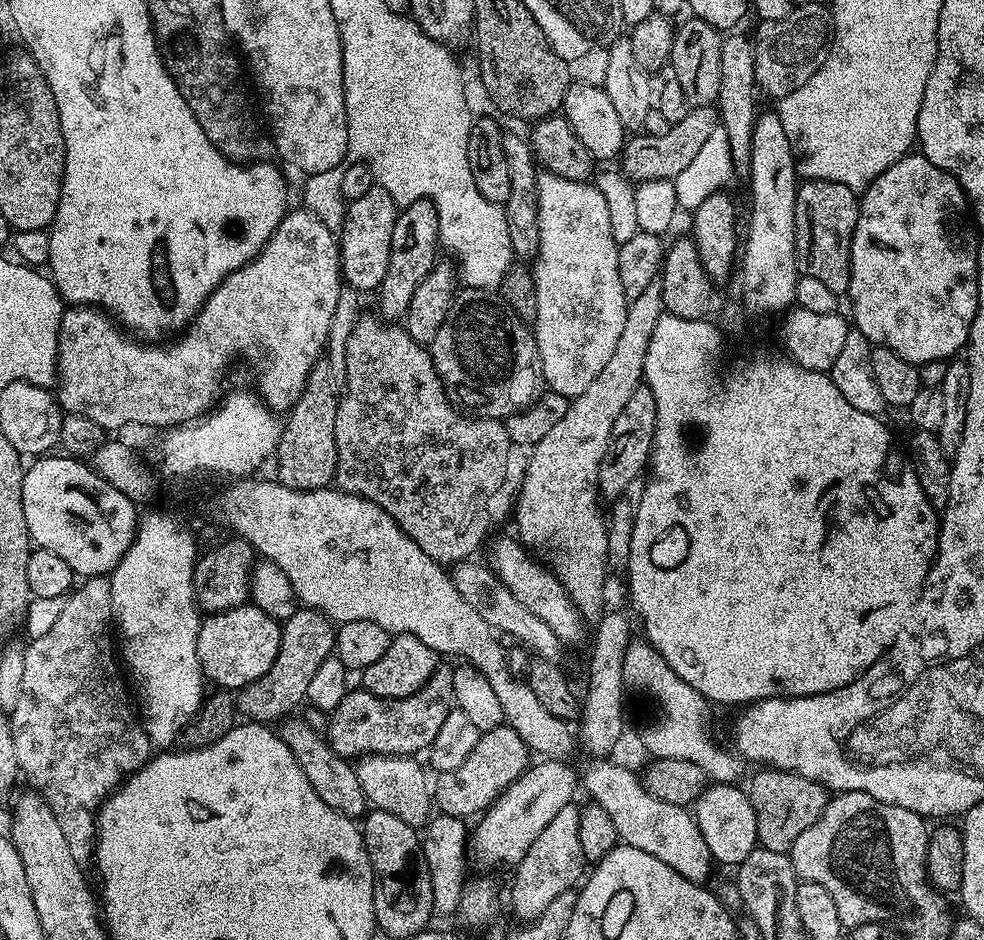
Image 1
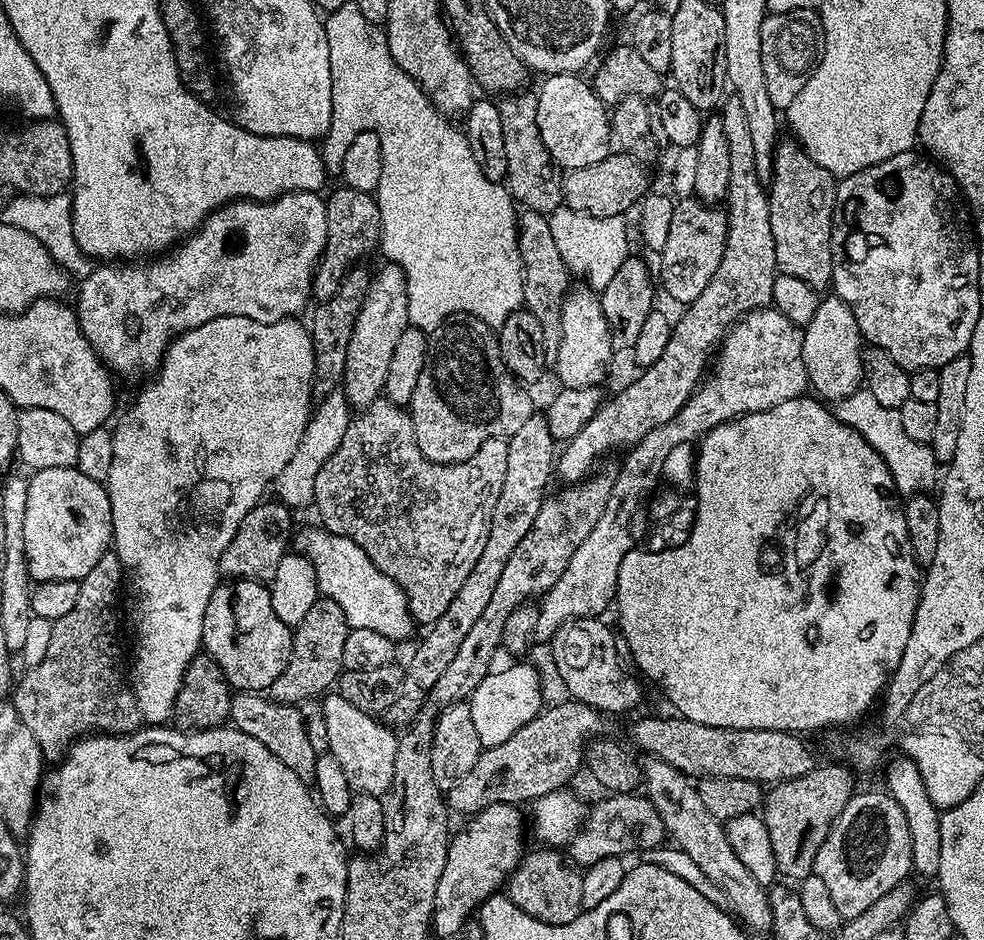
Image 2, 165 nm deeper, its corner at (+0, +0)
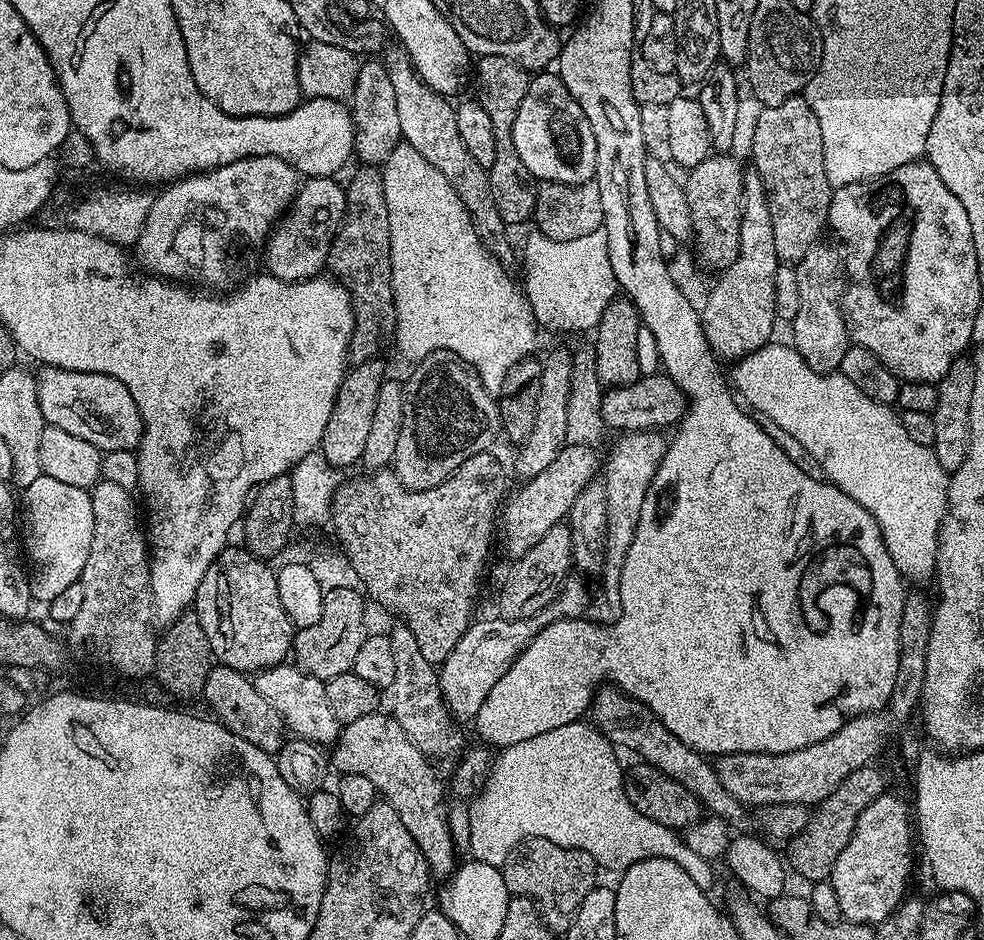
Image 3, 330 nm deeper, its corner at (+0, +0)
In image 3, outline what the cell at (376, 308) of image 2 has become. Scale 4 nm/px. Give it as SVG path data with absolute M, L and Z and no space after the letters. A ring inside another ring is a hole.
M377 358L367 362L356 362L345 371L344 381L338 390L338 398L334 398L334 410L330 414L330 422L326 422L326 430L320 439L318 449L324 461L337 470L345 470L351 464L359 465L364 458L366 438L374 423L374 409L378 403L378 390L384 385L383 359Z

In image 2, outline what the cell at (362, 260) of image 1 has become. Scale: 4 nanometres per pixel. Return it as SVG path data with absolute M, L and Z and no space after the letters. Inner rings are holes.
M337 186L332 197L327 197L326 203L326 246L320 256L320 263L316 266L316 273L312 275L312 296L317 301L334 298L346 273L357 262L363 261L360 259L367 252L375 253L380 243L380 215L373 193Z

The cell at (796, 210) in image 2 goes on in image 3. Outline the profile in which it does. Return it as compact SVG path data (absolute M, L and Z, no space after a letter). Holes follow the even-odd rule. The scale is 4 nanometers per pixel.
M803 95L786 98L778 106L761 107L756 116L756 125L752 128L752 164L764 180L764 189L770 206L770 222L774 226L774 250L785 264L795 265L814 245L821 243L820 236L829 227L828 211L832 201L832 183L826 178L826 162L822 158L822 129L818 127L818 118L810 110Z

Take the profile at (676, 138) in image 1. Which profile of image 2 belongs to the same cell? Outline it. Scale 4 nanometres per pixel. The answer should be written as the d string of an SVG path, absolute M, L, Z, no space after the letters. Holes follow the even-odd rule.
M609 154L602 162L571 169L562 180L562 200L585 216L624 216L627 208L639 205L649 191L648 172L641 161L623 154Z

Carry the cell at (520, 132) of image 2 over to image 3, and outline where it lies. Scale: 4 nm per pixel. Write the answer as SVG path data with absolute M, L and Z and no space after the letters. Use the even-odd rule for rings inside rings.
M482 56L474 64L474 86L476 82L475 99L479 100L482 110L490 118L490 123L494 125L494 166L486 169L488 181L490 182L490 194L494 194L494 206L498 214L502 217L505 225L524 224L533 219L536 210L536 188L534 187L534 178L522 166L522 158L518 158L518 150L514 150L514 118L518 118L518 106L522 106L522 98L526 98L528 89L529 73L520 64L515 64L510 58L501 56Z

